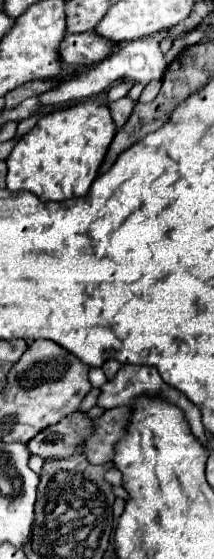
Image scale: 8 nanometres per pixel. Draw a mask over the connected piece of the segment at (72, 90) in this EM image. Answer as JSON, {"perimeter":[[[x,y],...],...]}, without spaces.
{"perimeter":[[[161,30],[161,32],[153,34],[153,36],[143,36],[143,38],[137,38],[137,40],[121,44],[119,50],[115,50],[109,58],[105,58],[105,62],[99,62],[97,66],[89,68],[87,72],[83,72],[83,74],[63,82],[63,84],[59,84],[57,88],[53,88],[53,90],[49,90],[45,94],[41,94],[39,104],[49,106],[49,104],[61,104],[61,102],[71,102],[71,100],[91,98],[91,96],[101,94],[105,88],[109,88],[119,78],[127,78],[127,80],[141,82],[141,84],[149,84],[151,80],[161,80],[161,76],[163,76],[167,66],[165,66],[165,54],[161,52],[159,44],[165,38],[171,38],[169,30]]]}

